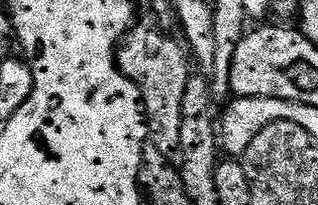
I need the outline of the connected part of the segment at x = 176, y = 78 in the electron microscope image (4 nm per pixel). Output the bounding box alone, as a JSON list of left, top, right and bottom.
[117,29,193,133]

